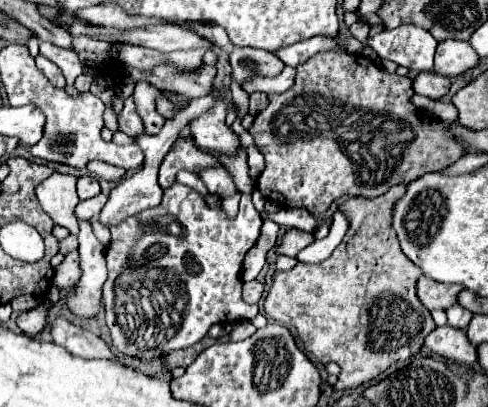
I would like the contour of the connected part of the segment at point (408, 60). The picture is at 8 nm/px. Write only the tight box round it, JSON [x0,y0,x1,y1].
[368,25,438,71]

